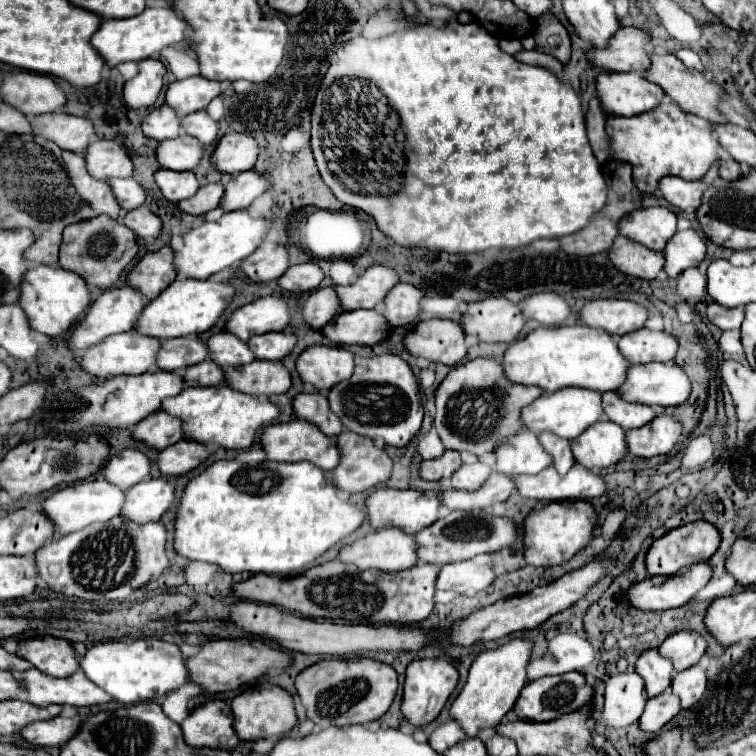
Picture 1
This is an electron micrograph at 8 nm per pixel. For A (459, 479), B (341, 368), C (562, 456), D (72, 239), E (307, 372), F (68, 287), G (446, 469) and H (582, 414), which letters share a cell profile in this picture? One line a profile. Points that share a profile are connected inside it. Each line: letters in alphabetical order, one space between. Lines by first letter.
A
B E
C
D
F
G
H

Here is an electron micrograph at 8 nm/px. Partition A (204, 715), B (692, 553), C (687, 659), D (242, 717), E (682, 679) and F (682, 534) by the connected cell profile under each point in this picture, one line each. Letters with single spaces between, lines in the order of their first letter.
A
B F
C
D
E

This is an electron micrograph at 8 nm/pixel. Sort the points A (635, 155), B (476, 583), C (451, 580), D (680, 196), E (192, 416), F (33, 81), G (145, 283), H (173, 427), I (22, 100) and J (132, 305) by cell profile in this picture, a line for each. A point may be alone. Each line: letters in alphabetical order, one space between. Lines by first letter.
A
B C
D
E
F I
G
H
J

